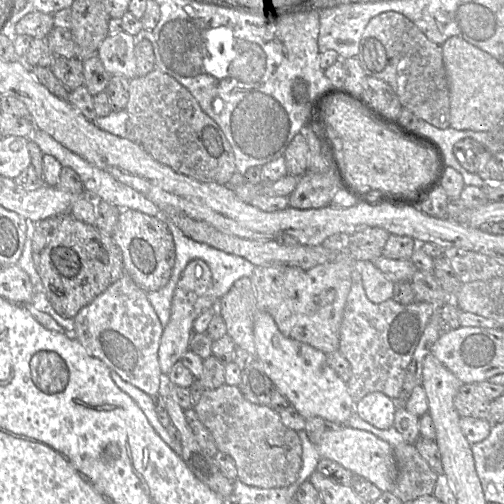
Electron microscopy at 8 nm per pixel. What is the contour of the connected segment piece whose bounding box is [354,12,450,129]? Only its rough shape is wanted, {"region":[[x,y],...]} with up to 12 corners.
{"region":[[397,12],[372,18],[357,58],[403,108],[450,127],[442,46]]}

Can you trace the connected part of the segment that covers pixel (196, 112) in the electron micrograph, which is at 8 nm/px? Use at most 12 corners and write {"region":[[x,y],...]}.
{"region":[[155,68],[129,81],[127,138],[200,182],[227,185],[232,147]]}

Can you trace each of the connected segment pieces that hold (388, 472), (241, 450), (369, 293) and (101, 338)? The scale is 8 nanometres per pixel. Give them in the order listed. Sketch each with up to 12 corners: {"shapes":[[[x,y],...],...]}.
{"shapes":[[[345,424],[315,446],[321,458],[392,492],[394,448]],[[238,386],[204,390],[192,407],[237,479],[294,483],[298,433]],[[355,261],[367,298],[392,298],[394,283],[372,261]],[[124,273],[74,317],[73,336],[151,397],[163,326]]]}

